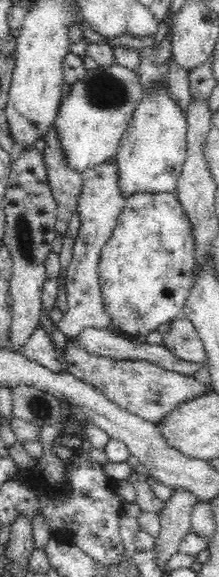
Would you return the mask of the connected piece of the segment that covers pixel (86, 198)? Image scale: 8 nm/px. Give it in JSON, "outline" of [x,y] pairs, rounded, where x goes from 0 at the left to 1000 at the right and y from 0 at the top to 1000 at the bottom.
{"outline":[[[530,276],[429,286],[374,300],[374,329],[347,352],[365,392],[292,487],[311,534],[265,565],[265,579],[306,588],[356,584],[388,575],[388,570],[502,572],[511,568],[511,551],[479,534],[479,520],[461,506],[452,452],[466,428],[507,411],[539,376],[562,366],[571,343],[543,326],[543,291],[534,291]]]}

